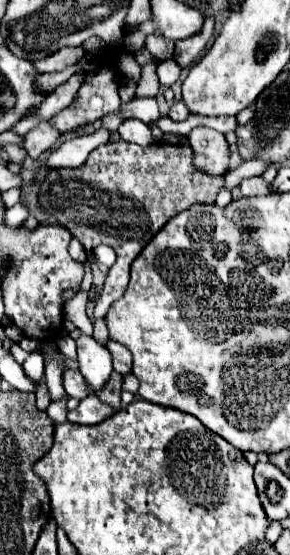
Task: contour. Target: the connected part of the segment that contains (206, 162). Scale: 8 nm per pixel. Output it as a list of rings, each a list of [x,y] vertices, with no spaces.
[[[196,127],[188,135],[188,143],[194,153],[196,169],[204,169],[202,173],[210,175],[222,175],[228,171],[230,149],[222,133],[208,127]]]

